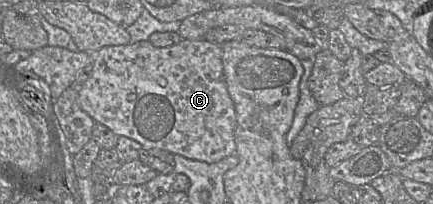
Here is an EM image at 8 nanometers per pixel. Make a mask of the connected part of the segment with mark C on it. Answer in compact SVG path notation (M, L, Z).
M182 39L170 47L156 47L149 40L127 45L106 46L93 54L91 76L78 92L79 104L95 123L101 123L117 136L191 160L216 163L236 151L236 111L228 93L220 44L206 39Z

